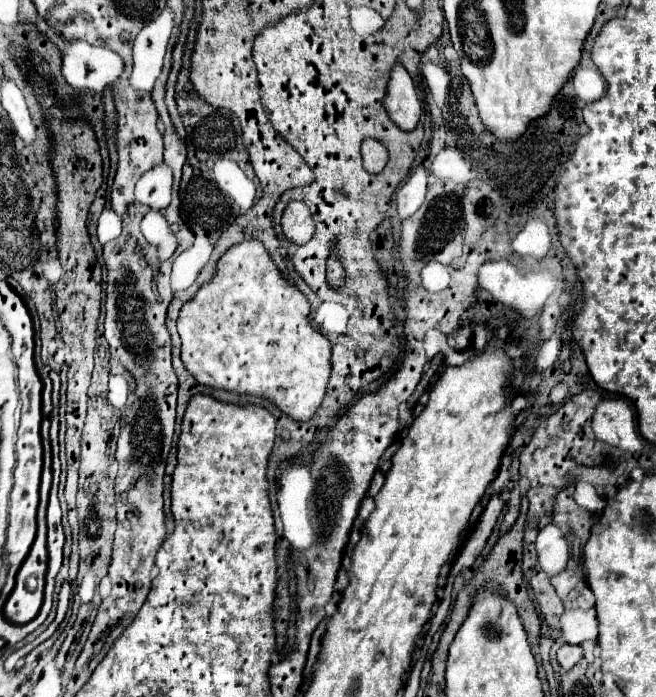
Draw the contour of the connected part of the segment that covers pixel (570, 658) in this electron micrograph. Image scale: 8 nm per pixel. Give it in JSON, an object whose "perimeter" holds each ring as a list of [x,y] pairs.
{"perimeter":[[[564,644],[560,650],[558,650],[558,662],[564,670],[570,670],[572,666],[578,664],[578,660],[582,658],[582,648],[580,646],[570,646],[570,644]]]}

